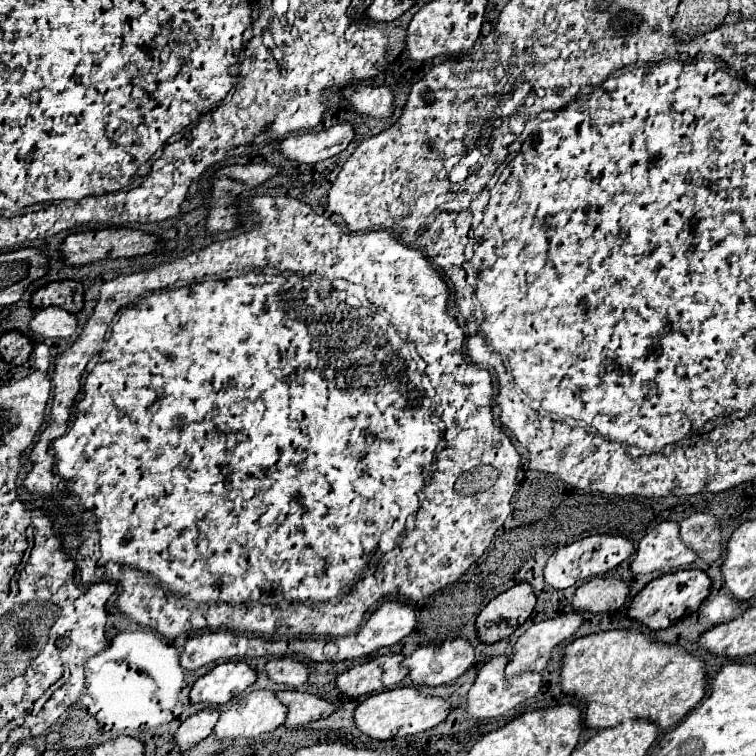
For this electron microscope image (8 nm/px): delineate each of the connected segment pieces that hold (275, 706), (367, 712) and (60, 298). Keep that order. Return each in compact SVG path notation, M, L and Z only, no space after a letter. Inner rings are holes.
M251 691L239 697L227 711L221 713L213 733L219 741L259 737L265 731L277 729L285 721L285 711L287 709L275 697L275 691Z
M399 687L399 689L381 691L377 695L371 695L363 703L359 703L353 713L353 723L367 737L385 741L393 737L405 737L405 735L427 731L439 725L447 717L447 713L449 713L449 703L443 701L441 697L423 695L413 687Z
M53 281L39 287L31 297L31 309L39 311L49 305L61 307L69 313L79 313L83 307L83 285L79 281Z

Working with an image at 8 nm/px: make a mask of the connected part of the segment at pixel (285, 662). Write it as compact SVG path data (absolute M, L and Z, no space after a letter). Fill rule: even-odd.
M283 657L283 659L271 659L265 665L265 673L271 681L287 685L289 689L297 689L307 681L309 669L291 657Z

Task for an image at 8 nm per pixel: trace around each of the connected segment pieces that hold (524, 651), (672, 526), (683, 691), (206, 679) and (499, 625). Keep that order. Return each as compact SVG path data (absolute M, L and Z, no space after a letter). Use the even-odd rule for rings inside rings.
M569 613L555 619L533 623L513 645L513 653L509 655L505 675L543 671L553 647L559 645L563 639L571 637L581 623L583 617L579 613Z
M659 523L651 533L647 533L637 547L637 553L631 561L631 573L669 573L691 565L697 555L685 547L679 539L679 523Z
M615 629L579 637L565 647L561 657L559 687L561 693L571 693L585 707L585 727L601 731L615 727L627 719L649 719L659 729L667 731L683 721L689 709L705 697L705 667L703 661L691 657L681 647L669 647L657 641L651 641L635 629Z
M227 661L199 677L191 689L191 703L225 705L255 683L255 671L245 661Z
M519 583L491 599L475 619L479 641L491 645L509 637L531 615L535 599L529 583Z

